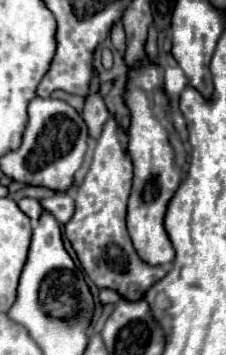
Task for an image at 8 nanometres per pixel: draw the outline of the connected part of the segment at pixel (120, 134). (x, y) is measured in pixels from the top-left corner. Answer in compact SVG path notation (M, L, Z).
M111 115L95 143L91 167L77 189L75 213L65 223L65 235L71 241L85 273L95 281L97 287L115 289L123 299L143 299L147 289L167 275L167 269L157 265L145 265L135 253L125 227L127 199L133 183L133 163L127 151L129 135L121 123Z

